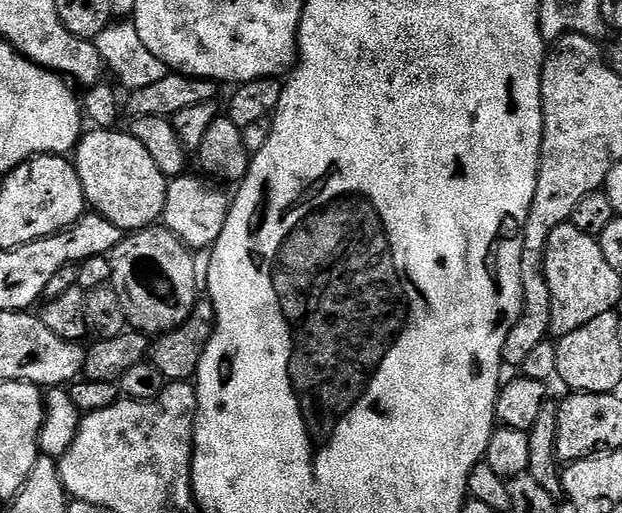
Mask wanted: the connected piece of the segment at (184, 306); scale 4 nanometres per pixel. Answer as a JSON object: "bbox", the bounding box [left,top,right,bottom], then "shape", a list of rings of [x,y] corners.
{"bbox":[110,227,198,334],"shape":[[[168,227],[137,228],[110,253],[110,286],[118,294],[129,329],[163,334],[183,324],[198,303],[196,256]]]}

